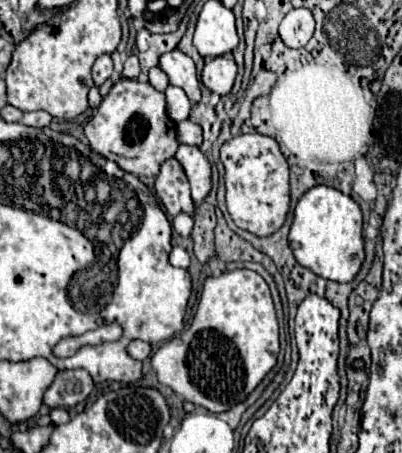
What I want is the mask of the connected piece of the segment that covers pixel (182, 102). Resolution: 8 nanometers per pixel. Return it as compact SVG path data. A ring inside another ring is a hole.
M169 86L165 90L165 98L167 98L167 116L171 116L173 122L181 122L189 118L191 112L191 102L185 96L185 92L181 88Z

